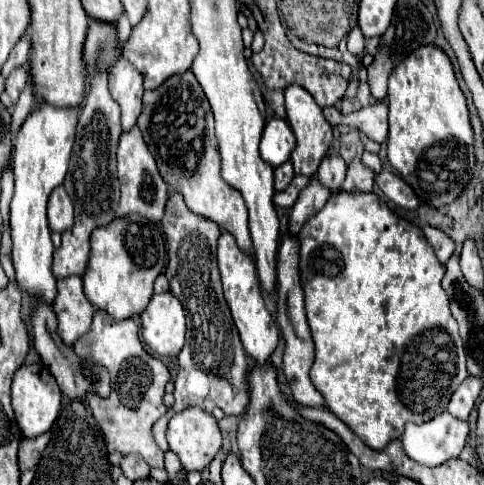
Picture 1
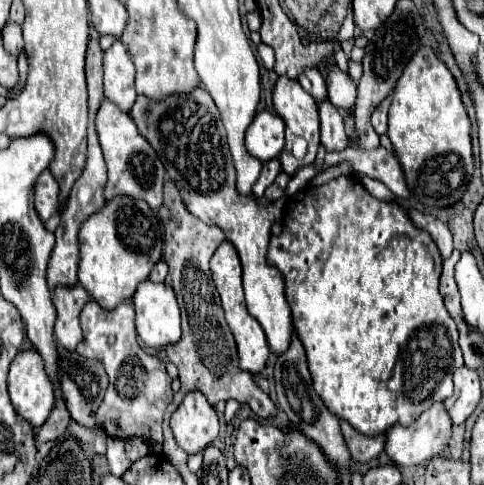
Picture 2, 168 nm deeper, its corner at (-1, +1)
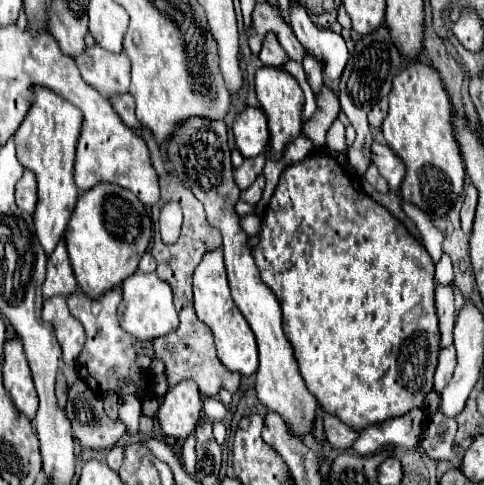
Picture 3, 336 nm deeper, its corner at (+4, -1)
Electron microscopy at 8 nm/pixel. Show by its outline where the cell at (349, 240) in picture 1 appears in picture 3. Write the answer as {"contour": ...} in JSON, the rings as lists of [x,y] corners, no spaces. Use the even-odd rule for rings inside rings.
{"contour":[[[320,147],[320,151],[312,151],[306,155],[300,163],[288,165],[280,181],[274,189],[274,195],[268,203],[268,209],[262,217],[260,223],[260,243],[252,247],[256,265],[262,273],[262,281],[272,289],[276,299],[280,301],[282,307],[282,329],[292,345],[298,371],[308,387],[308,391],[318,399],[322,409],[326,413],[334,413],[340,417],[348,427],[352,429],[362,429],[364,425],[374,425],[382,423],[392,417],[400,417],[408,413],[414,407],[420,407],[424,397],[432,391],[432,379],[434,379],[434,369],[436,369],[436,357],[440,351],[438,345],[438,319],[436,319],[436,307],[434,307],[434,263],[428,255],[428,251],[406,231],[406,227],[382,205],[372,201],[360,187],[360,179],[356,171],[348,169],[344,163],[348,163],[346,153],[336,153],[328,147]]]}

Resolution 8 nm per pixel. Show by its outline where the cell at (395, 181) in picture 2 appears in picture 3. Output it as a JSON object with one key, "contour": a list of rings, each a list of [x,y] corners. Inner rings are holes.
{"contour":[[[374,141],[372,143],[372,161],[378,167],[380,175],[388,181],[390,189],[398,191],[400,181],[404,179],[404,163],[400,161],[400,157],[388,145]]]}

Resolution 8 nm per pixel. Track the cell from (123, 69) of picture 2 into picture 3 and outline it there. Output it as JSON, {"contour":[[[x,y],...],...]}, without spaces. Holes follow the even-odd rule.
{"contour":[[[100,45],[84,49],[76,59],[80,75],[108,99],[128,91],[130,65],[124,53],[112,53]]]}

